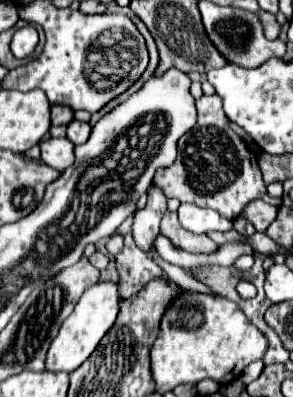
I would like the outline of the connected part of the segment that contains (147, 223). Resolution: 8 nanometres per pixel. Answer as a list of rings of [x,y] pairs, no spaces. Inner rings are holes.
[[[151,186],[149,200],[143,210],[137,210],[133,216],[133,240],[143,250],[149,252],[155,246],[155,240],[159,236],[159,222],[167,210],[165,196],[157,190],[157,186]]]

